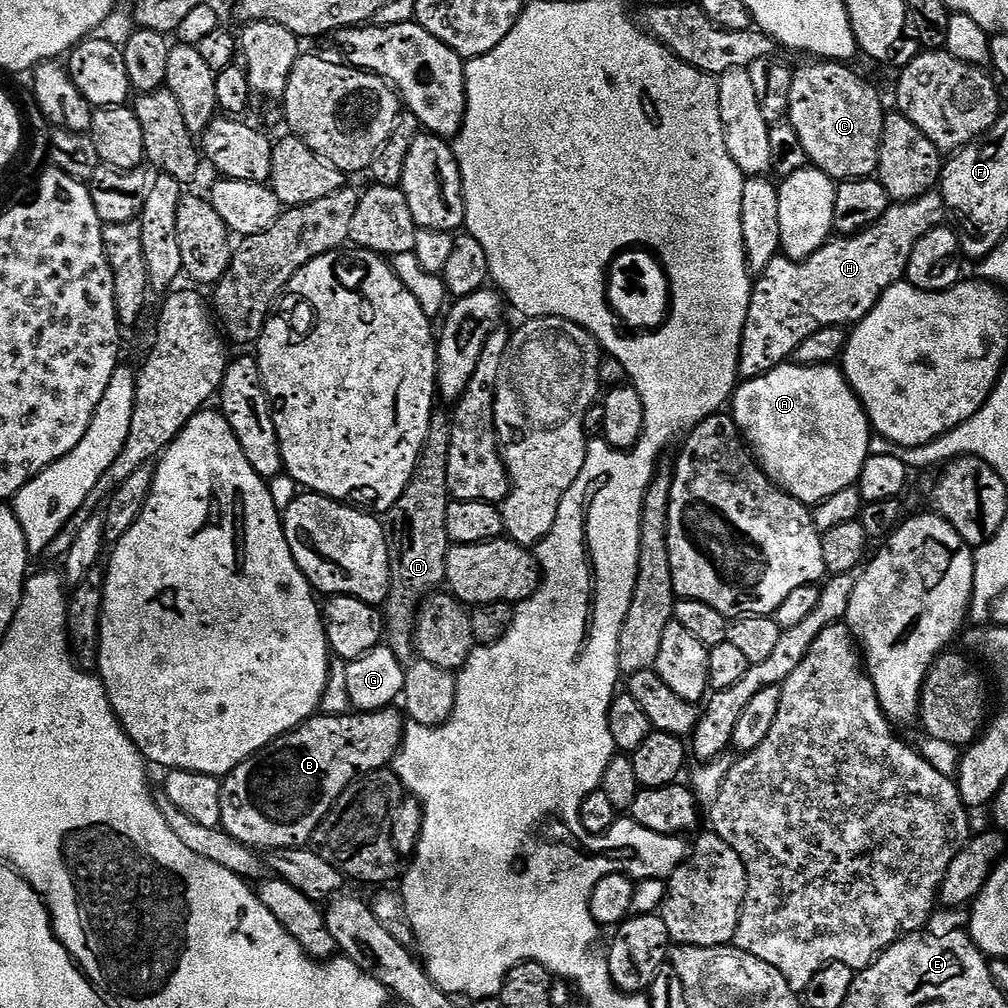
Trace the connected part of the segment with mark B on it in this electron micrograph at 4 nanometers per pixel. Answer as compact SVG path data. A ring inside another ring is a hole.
M395 707L383 708L380 712L362 712L347 716L317 714L287 732L285 736L268 744L261 752L242 762L233 772L223 777L222 818L220 827L229 832L247 848L271 850L274 848L303 848L311 841L328 811L338 798L361 776L387 769L395 761L404 741L406 720Z

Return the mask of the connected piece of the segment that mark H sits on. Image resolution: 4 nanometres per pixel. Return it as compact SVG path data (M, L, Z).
M933 190L906 204L893 203L884 219L855 236L829 239L806 260L792 260L783 254L776 256L752 285L750 310L740 343L739 375L744 380L753 380L779 364L789 363L798 346L810 334L818 334L818 330L859 324L890 286L905 279L914 246L930 230L941 227L947 216L944 197Z

